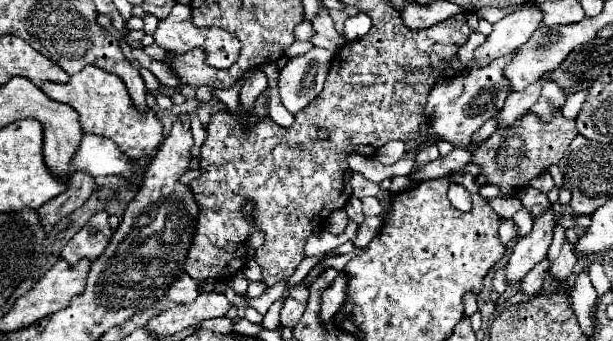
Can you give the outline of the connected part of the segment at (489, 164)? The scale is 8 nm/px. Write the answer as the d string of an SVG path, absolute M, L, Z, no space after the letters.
M556 111L552 123L540 123L534 113L528 113L522 117L520 127L498 129L494 135L490 135L490 139L474 151L472 163L482 167L482 175L488 177L488 183L498 185L504 193L512 193L514 189L544 173L550 165L558 163L576 135L576 123L564 119L560 111Z

